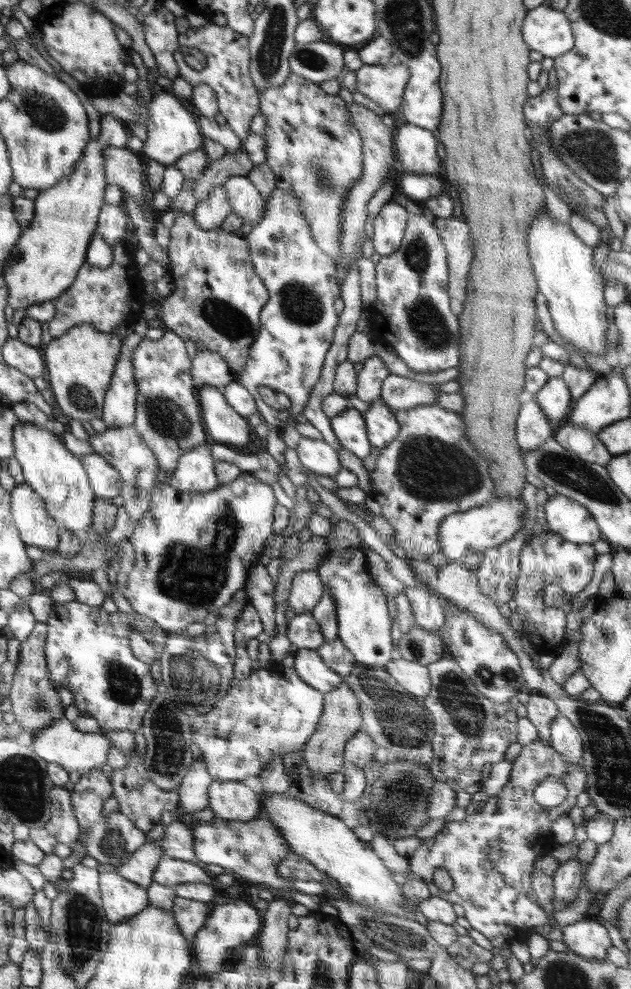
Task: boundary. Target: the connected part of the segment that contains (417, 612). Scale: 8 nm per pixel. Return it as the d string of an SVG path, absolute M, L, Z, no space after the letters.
M406 587L404 594L411 604L415 624L428 632L437 632L442 628L445 622L445 612L436 594L432 594L425 587Z

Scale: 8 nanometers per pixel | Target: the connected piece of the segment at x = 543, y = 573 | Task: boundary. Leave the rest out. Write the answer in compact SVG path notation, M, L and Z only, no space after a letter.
M550 530L535 535L519 555L519 576L516 584L516 612L522 619L522 632L539 654L553 654L567 637L567 614L560 608L544 605L544 589L550 584L560 586L568 598L582 592L594 575L597 552L592 543L574 544Z

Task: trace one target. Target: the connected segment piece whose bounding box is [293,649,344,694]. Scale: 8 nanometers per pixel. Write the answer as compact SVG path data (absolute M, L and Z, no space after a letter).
M298 649L294 657L295 673L310 687L326 694L342 684L344 678L324 664L316 649Z

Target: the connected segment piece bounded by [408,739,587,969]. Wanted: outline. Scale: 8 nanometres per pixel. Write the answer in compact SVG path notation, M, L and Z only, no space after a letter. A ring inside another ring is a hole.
M534 740L530 744L523 745L521 753L512 762L509 781L502 787L498 794L491 796L488 802L476 814L466 815L462 821L446 822L444 828L434 836L424 840L408 858L410 872L421 876L428 885L431 896L437 896L451 903L460 904L464 908L466 920L480 934L484 934L492 943L492 949L486 950L478 944L475 937L458 938L449 947L449 955L465 969L471 969L476 962L488 963L502 949L507 942L517 939L516 934L526 934L528 928L540 928L549 922L547 913L538 902L528 899L526 893L531 888L532 877L537 873L535 862L540 856L548 855L553 849L551 840L551 824L560 816L566 815L571 808L576 806L576 798L580 792L584 792L587 783L587 772L582 761L578 765L567 763L565 758L554 751L546 741ZM548 778L558 779L567 788L567 797L560 806L546 809L538 806L534 800L534 789ZM438 868L448 870L453 880L453 888L450 891L442 891L433 883L434 872Z

